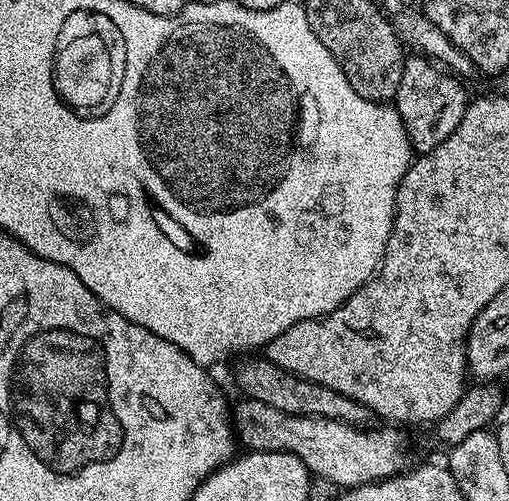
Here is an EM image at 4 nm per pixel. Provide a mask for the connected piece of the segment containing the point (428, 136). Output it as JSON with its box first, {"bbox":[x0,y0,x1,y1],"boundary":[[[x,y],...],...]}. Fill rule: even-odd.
{"bbox":[395,54,467,153],"boundary":[[[413,54],[406,59],[403,74],[399,78],[395,107],[407,130],[414,153],[435,150],[435,146],[439,146],[439,142],[443,142],[443,138],[447,138],[447,134],[459,126],[459,118],[463,118],[467,103],[465,88],[461,84],[464,83],[458,77],[423,56]]]}

